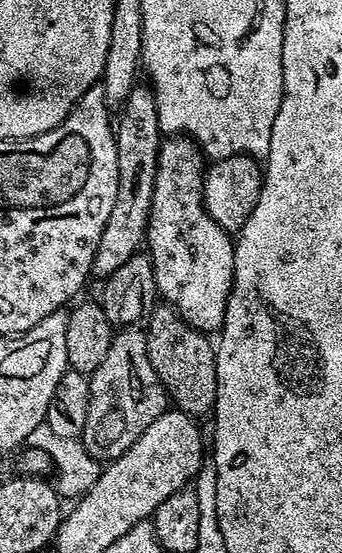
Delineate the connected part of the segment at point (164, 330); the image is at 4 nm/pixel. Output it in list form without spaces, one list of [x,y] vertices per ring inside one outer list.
[[[159,304],[149,318],[150,314],[145,325],[149,364],[153,364],[153,372],[157,372],[174,409],[192,416],[210,415],[217,400],[217,364],[212,339],[210,342],[204,331],[194,330],[172,306]]]

